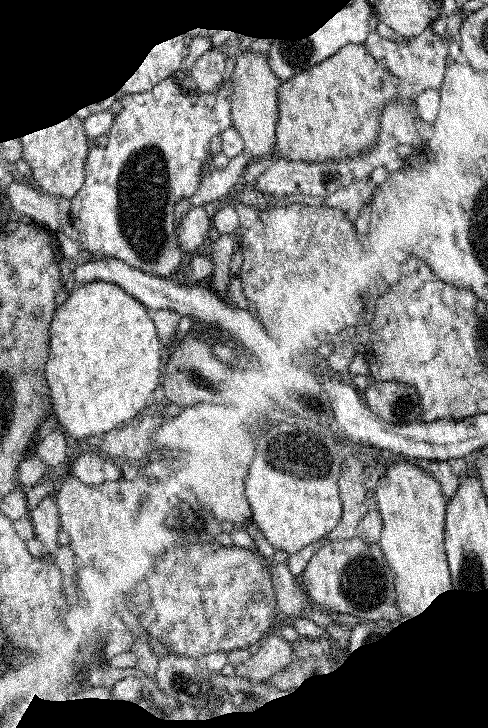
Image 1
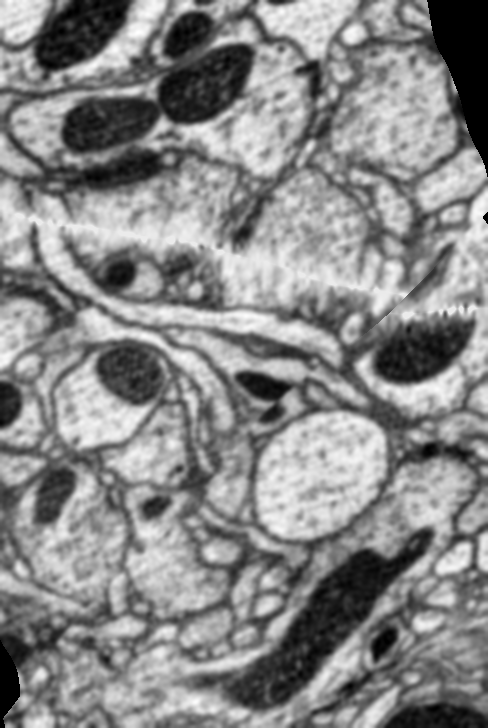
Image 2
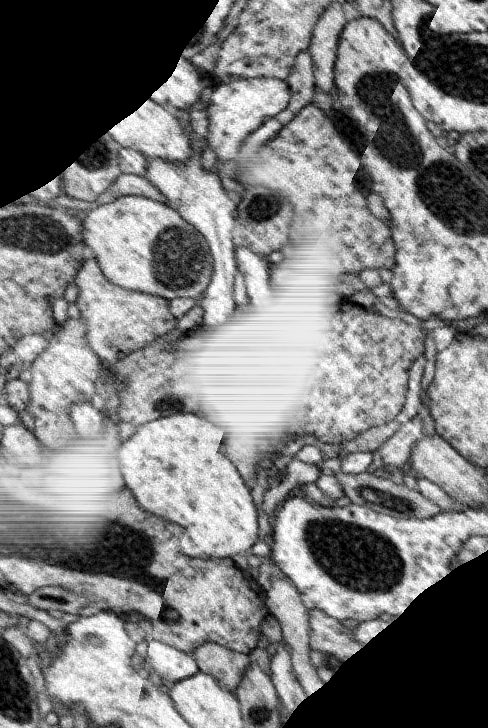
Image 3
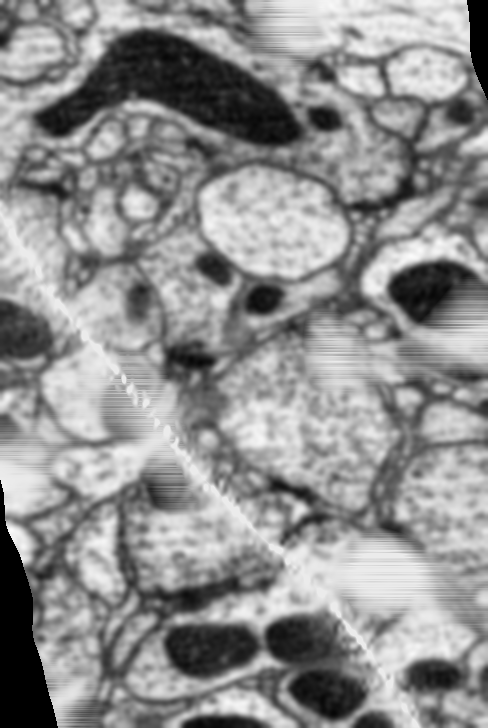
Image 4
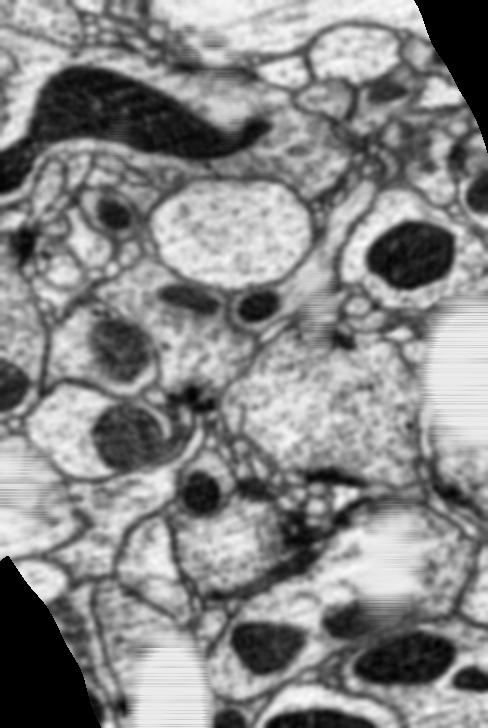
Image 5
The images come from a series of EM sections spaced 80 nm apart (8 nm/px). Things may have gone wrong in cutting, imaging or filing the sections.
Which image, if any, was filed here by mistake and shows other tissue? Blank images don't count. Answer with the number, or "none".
none

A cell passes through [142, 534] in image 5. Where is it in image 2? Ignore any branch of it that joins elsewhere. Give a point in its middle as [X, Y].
[11, 245]

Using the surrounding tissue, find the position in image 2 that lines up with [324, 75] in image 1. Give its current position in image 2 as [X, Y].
[440, 101]

